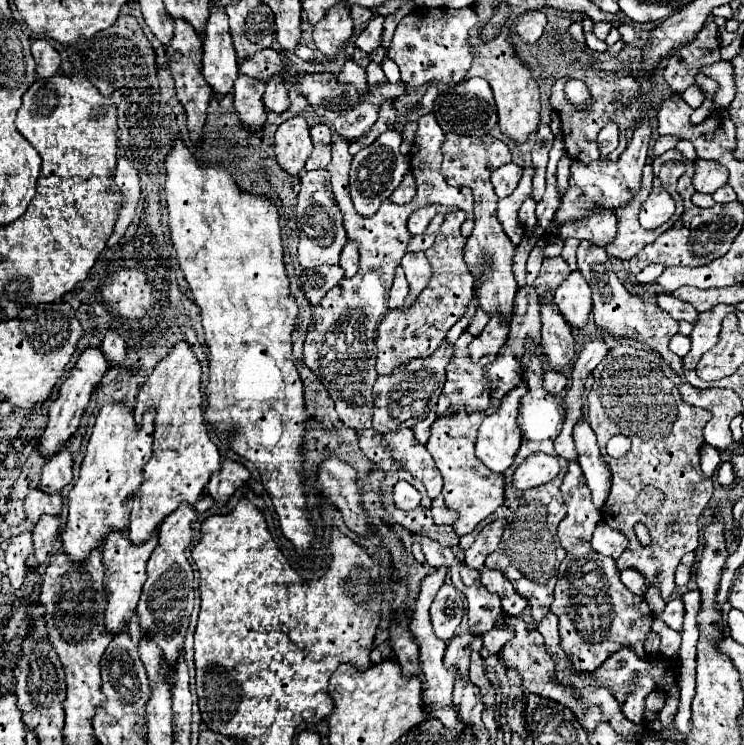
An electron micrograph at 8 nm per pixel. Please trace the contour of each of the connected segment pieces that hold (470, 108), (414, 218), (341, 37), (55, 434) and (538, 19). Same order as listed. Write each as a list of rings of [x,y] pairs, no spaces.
[[[481,77],[461,81],[459,85],[439,93],[437,99],[435,99],[433,111],[435,111],[437,123],[441,125],[441,129],[445,133],[481,137],[481,135],[487,135],[497,125],[497,109],[495,109],[493,93],[491,93],[489,83],[485,79],[481,79]]]
[[[425,205],[421,209],[415,209],[407,222],[407,228],[411,231],[411,235],[421,235],[427,229],[429,221],[435,217],[435,213],[437,213],[435,205]]]
[[[343,5],[329,9],[325,19],[321,19],[313,29],[313,41],[325,57],[335,57],[337,53],[341,53],[341,49],[349,45],[351,35],[353,19],[349,15],[349,9],[345,9]]]
[[[87,347],[87,349],[79,355],[75,367],[71,369],[69,377],[65,379],[65,383],[63,383],[61,389],[59,389],[59,399],[51,403],[51,409],[49,409],[49,425],[47,425],[47,429],[45,429],[43,437],[41,437],[41,453],[43,453],[43,455],[49,457],[49,455],[57,453],[59,447],[65,445],[67,439],[77,431],[79,419],[81,419],[83,411],[87,409],[91,391],[99,385],[99,381],[101,381],[101,377],[105,375],[107,367],[109,367],[109,363],[107,363],[107,359],[105,359],[105,355],[101,353],[99,347]]]
[[[527,11],[523,13],[517,23],[515,23],[515,33],[525,41],[525,43],[535,43],[543,29],[545,29],[545,23],[547,23],[547,17],[545,13],[539,13],[539,11]]]

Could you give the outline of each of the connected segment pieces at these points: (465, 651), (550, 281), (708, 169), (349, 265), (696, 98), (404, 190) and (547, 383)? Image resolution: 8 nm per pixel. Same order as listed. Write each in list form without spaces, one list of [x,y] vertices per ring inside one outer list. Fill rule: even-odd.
[[[467,629],[467,631],[459,633],[457,637],[453,637],[445,649],[445,665],[459,669],[463,677],[467,677],[467,671],[469,671],[469,655],[471,655],[469,643],[475,639],[477,639],[477,635],[471,629]]]
[[[559,255],[559,257],[551,257],[551,259],[543,259],[543,267],[541,267],[541,273],[535,281],[535,289],[537,289],[537,295],[539,295],[539,301],[541,297],[545,295],[545,291],[555,291],[561,281],[567,277],[569,273],[569,265],[567,261]]]
[[[697,159],[693,161],[695,175],[693,175],[693,187],[701,193],[713,193],[715,189],[723,187],[727,183],[727,169],[723,165],[717,165],[713,161]]]
[[[349,241],[343,247],[343,251],[341,251],[341,261],[339,261],[339,265],[345,269],[345,277],[353,277],[353,275],[355,275],[355,271],[357,271],[357,261],[359,261],[358,244]]]
[[[691,85],[681,97],[683,97],[683,101],[685,101],[687,105],[691,105],[693,109],[697,109],[697,107],[703,103],[703,99],[705,99],[703,93],[701,93],[701,89],[699,89],[697,85]]]
[[[407,173],[405,177],[403,177],[403,181],[399,183],[399,187],[391,193],[391,201],[393,203],[399,203],[399,205],[403,205],[403,203],[409,203],[411,199],[413,199],[413,195],[415,195],[415,177],[411,175],[411,173]]]
[[[547,371],[547,373],[543,375],[543,387],[545,387],[547,391],[553,391],[553,393],[563,391],[563,389],[567,387],[567,377],[561,375],[561,373],[557,373],[557,371]]]

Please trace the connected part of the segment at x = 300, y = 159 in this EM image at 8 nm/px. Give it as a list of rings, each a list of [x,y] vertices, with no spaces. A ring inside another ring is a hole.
[[[293,115],[285,123],[277,127],[275,133],[275,155],[279,165],[291,173],[299,175],[309,153],[311,153],[311,137],[309,137],[309,125],[305,117]]]

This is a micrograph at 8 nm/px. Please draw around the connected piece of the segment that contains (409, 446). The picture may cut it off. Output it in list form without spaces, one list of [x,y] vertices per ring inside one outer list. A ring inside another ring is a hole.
[[[399,429],[399,431],[389,431],[381,435],[385,441],[385,449],[391,453],[393,461],[401,465],[405,471],[409,471],[415,479],[419,479],[427,495],[435,499],[441,489],[443,489],[443,479],[439,469],[435,467],[431,455],[427,453],[425,445],[415,441],[415,435],[411,429]]]

